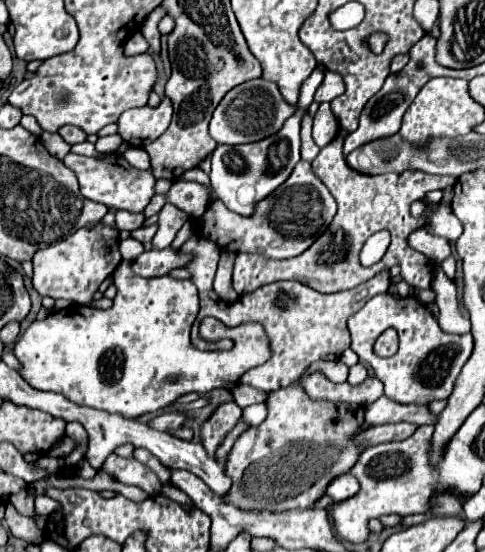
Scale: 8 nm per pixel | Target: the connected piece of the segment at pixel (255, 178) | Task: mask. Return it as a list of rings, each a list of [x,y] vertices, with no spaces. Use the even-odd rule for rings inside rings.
[[[314,68],[314,72],[304,80],[304,86],[300,86],[300,98],[298,108],[292,118],[286,120],[284,128],[270,138],[264,138],[254,144],[242,144],[242,146],[218,146],[212,156],[212,170],[210,170],[210,182],[216,196],[228,206],[232,212],[238,212],[242,216],[252,216],[254,208],[260,200],[270,196],[286,178],[290,176],[292,168],[300,160],[300,120],[304,110],[312,104],[316,88],[322,84],[324,72]]]

